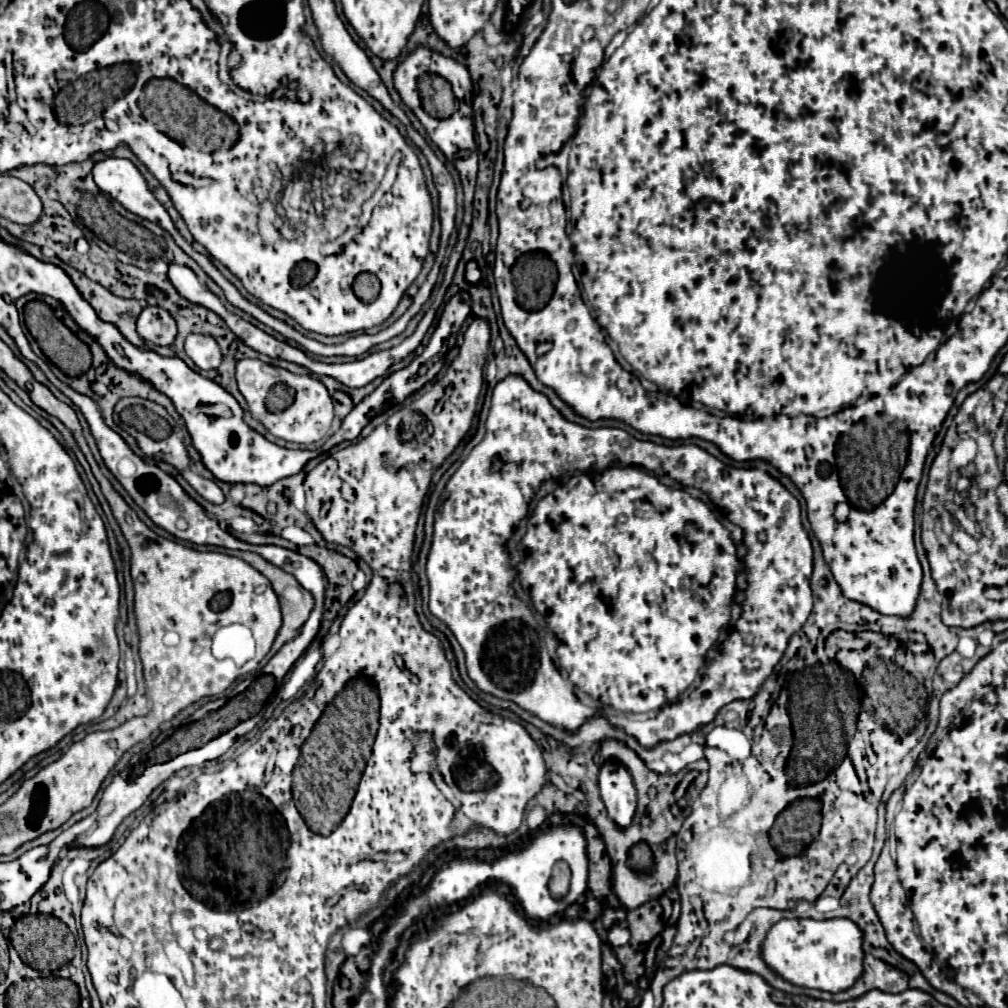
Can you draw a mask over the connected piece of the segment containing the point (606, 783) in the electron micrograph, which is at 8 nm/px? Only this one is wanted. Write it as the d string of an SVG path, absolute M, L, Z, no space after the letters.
M606 760L598 774L598 786L610 818L626 828L636 812L636 788L630 772L618 760Z

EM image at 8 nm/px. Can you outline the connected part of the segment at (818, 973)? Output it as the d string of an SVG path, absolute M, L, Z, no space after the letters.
M794 918L774 924L762 944L762 958L788 982L806 988L840 992L850 988L862 974L862 934L846 918L810 920Z

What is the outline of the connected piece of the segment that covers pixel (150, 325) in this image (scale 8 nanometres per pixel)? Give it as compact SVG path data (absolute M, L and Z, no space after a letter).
M146 306L138 318L138 334L152 344L170 346L176 338L176 322L160 306Z

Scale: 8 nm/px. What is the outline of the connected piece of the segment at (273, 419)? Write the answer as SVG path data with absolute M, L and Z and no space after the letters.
M240 360L236 380L242 396L248 402L254 420L262 422L268 432L287 442L307 444L326 436L334 417L334 404L326 386L314 376L292 374L284 368L262 360Z

